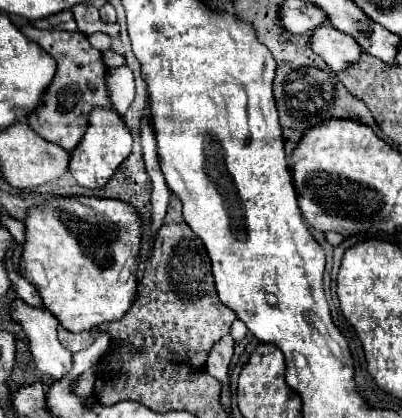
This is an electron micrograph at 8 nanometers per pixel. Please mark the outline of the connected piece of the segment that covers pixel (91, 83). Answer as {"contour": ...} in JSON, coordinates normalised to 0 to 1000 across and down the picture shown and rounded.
{"contour":[[[52,62],[52,77],[92,100],[117,129],[142,148],[142,172],[117,215],[102,230],[102,254],[92,254],[72,278],[72,301],[112,325],[117,340],[147,344],[167,364],[182,359],[216,311],[216,278],[236,254],[276,254],[266,206],[261,206],[261,153],[251,124],[236,120],[206,77],[162,77],[162,72],[97,72],[82,62]]]}

